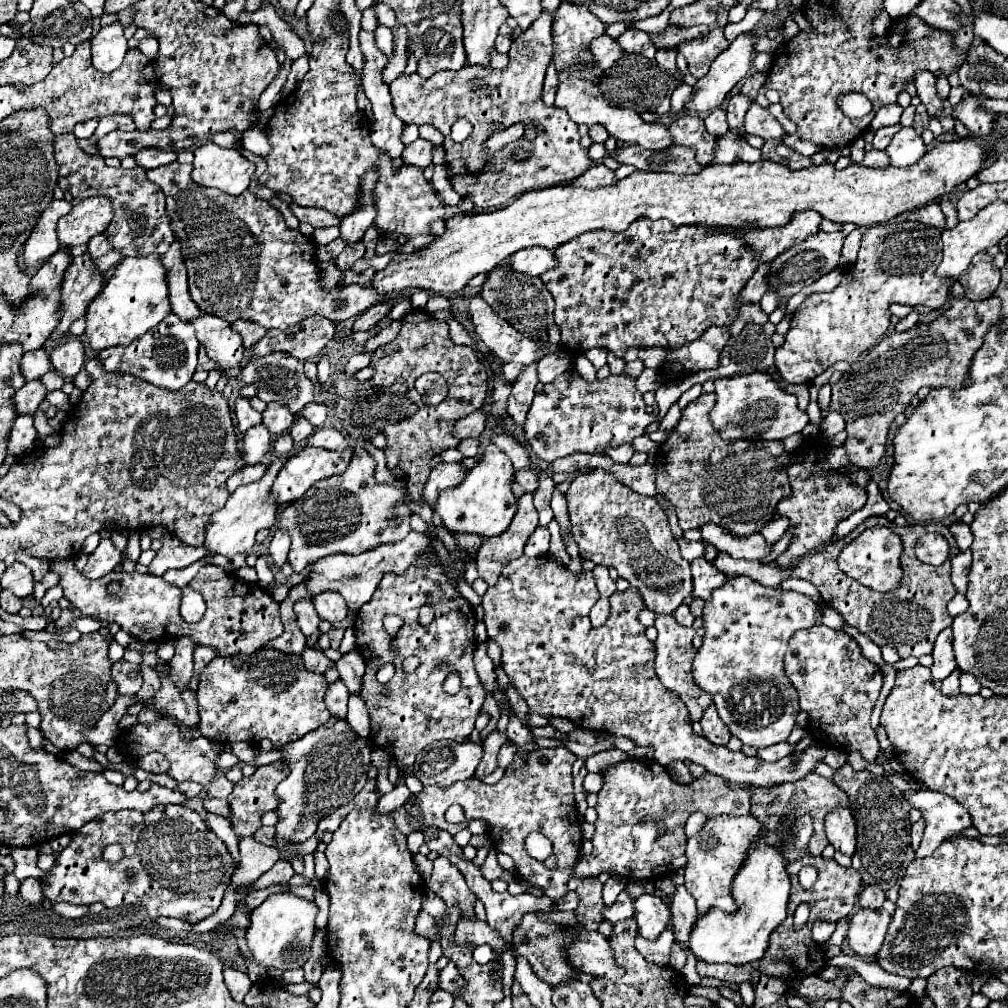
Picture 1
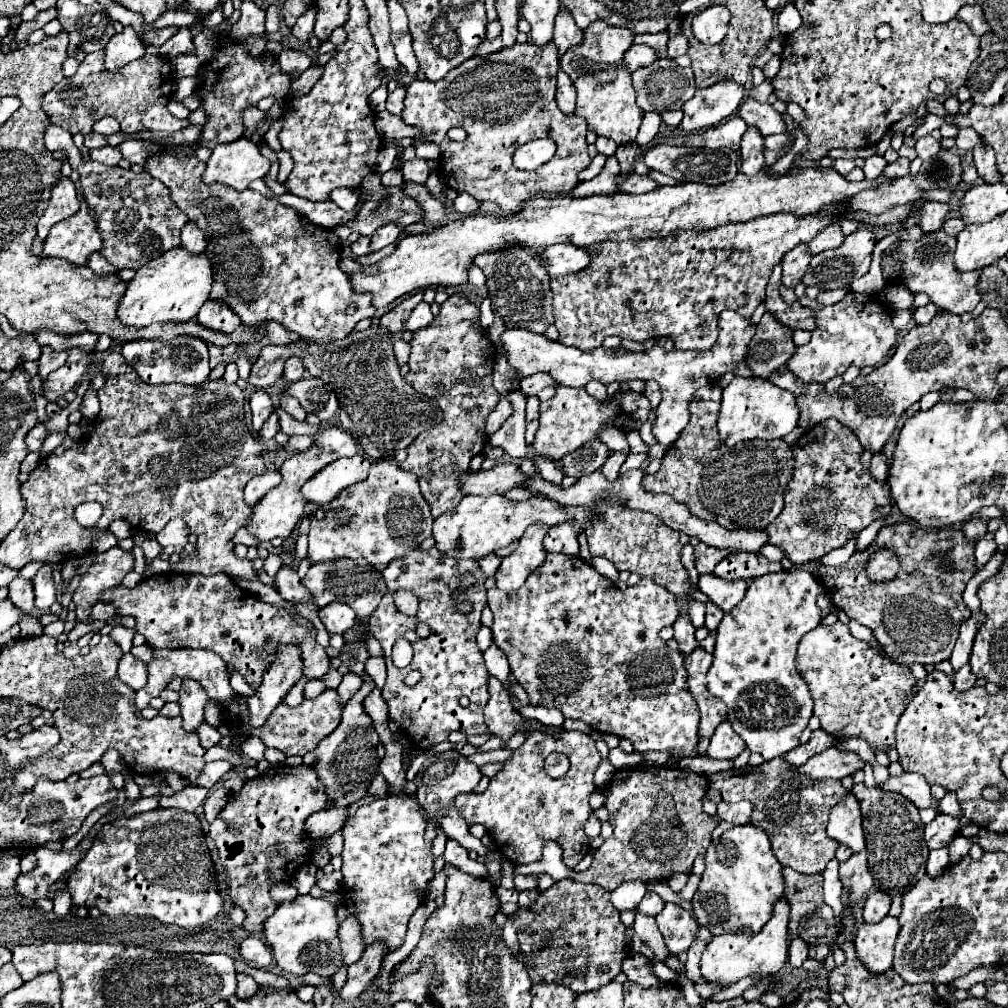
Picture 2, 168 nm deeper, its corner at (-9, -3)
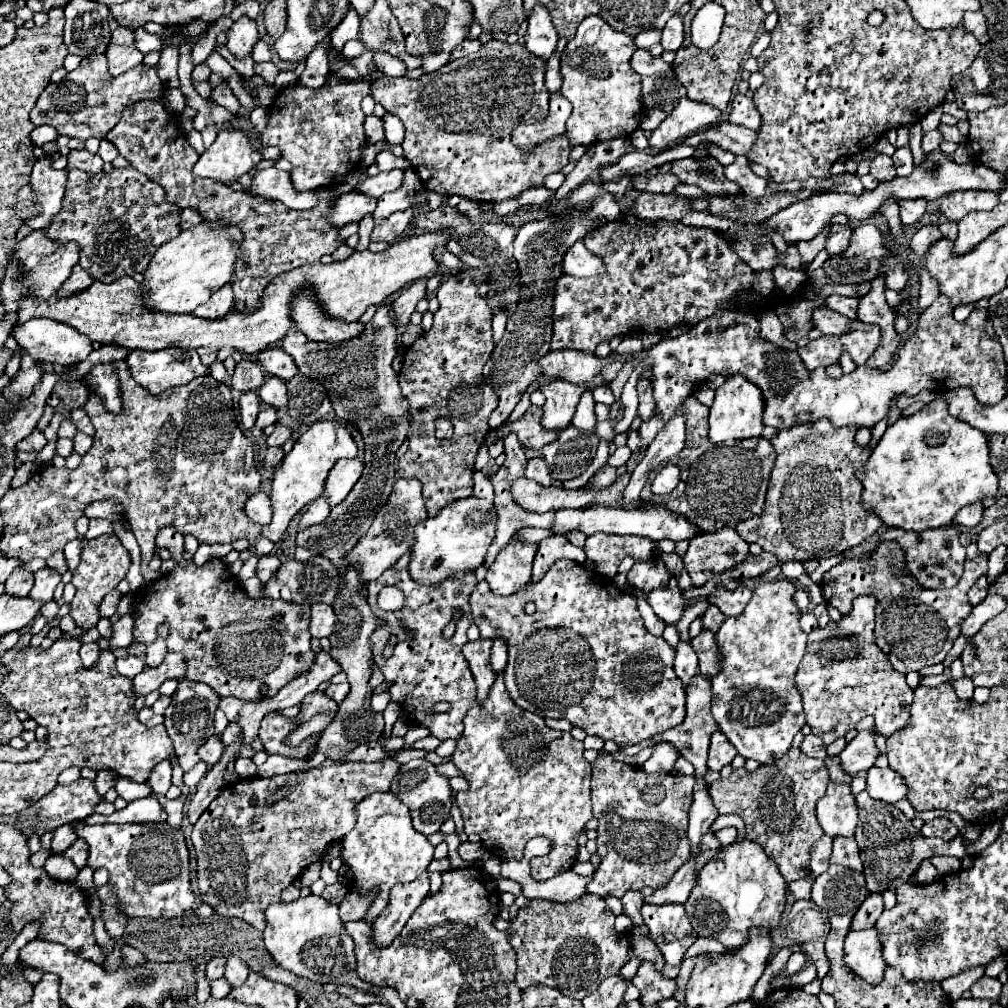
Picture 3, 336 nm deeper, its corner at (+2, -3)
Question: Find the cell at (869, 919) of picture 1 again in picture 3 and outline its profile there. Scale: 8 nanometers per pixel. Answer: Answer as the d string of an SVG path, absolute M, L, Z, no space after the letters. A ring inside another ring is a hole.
M859 930L849 932L845 938L845 964L861 976L867 984L879 984L883 980L883 972L887 968L881 944L877 940L877 930Z

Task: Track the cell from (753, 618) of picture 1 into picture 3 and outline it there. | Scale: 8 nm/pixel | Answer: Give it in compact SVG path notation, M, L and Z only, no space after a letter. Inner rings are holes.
M789 580L757 584L745 614L727 618L717 632L723 668L711 678L713 718L737 752L759 764L773 764L783 758L795 734L805 726L795 672L805 654L807 634L801 630L801 610L793 602L793 594L795 584Z

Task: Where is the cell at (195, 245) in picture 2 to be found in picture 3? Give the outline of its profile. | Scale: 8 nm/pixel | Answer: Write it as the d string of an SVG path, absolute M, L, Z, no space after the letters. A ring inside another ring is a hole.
M185 208L185 210L181 212L181 228L183 228L183 230L189 230L189 228L201 224L201 222L203 222L203 218L201 218L201 214L199 214L197 210Z

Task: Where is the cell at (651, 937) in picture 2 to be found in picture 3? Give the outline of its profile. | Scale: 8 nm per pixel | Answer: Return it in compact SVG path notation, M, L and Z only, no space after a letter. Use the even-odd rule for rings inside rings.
M629 890L621 900L623 900L623 914L627 914L633 920L633 924L643 924L643 918L641 918L643 894L639 890Z

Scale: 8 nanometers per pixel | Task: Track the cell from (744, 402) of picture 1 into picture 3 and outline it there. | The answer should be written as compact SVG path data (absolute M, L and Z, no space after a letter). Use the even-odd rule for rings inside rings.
M741 374L727 378L725 384L721 384L715 390L715 402L711 406L711 414L709 414L709 438L711 438L711 442L719 444L719 442L725 442L731 438L761 436L761 430L763 430L761 414L763 414L761 390L757 386L753 386L749 380L745 380Z

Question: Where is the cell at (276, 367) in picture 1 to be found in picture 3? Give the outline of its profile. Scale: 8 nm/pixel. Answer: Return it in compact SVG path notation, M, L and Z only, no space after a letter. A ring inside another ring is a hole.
M267 348L257 354L257 362L263 366L263 370L271 376L277 376L281 380L291 380L299 368L295 366L295 360L281 348Z

